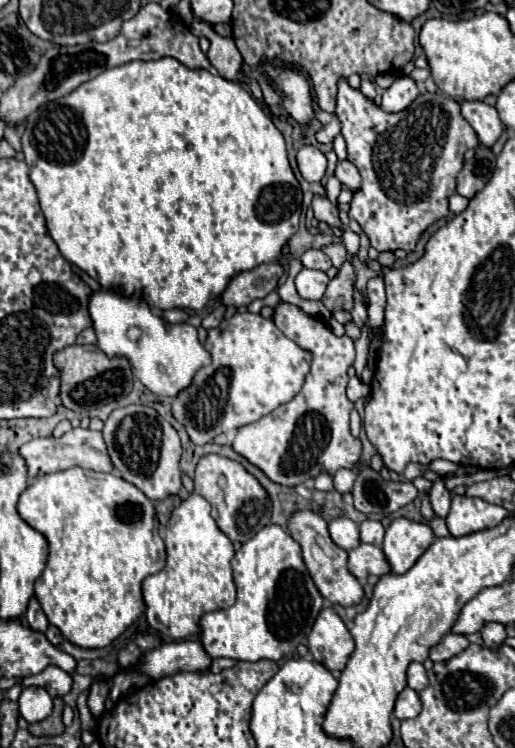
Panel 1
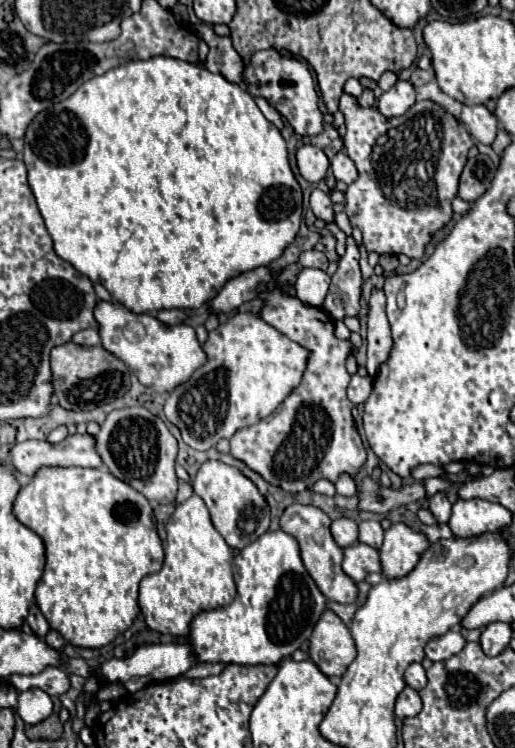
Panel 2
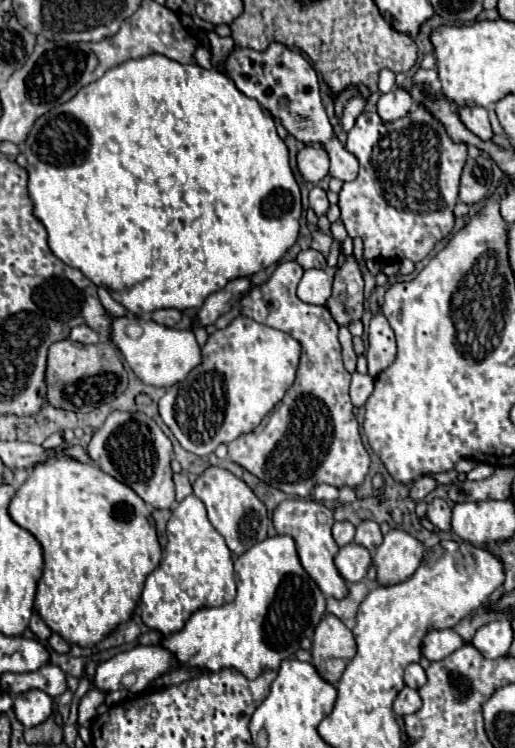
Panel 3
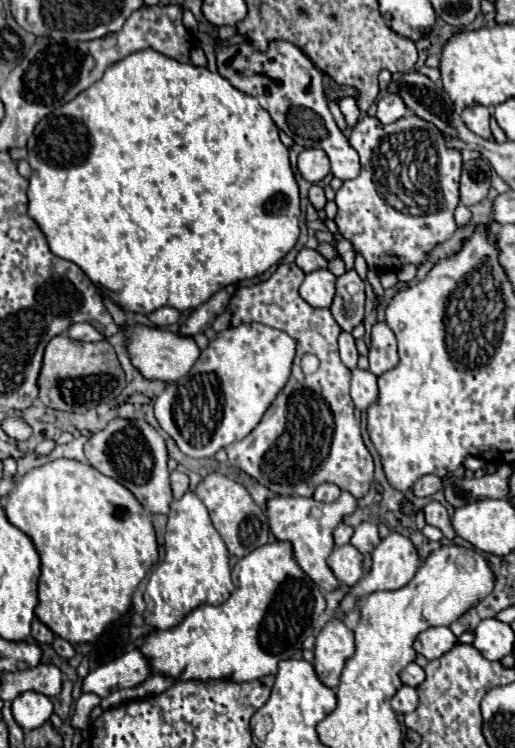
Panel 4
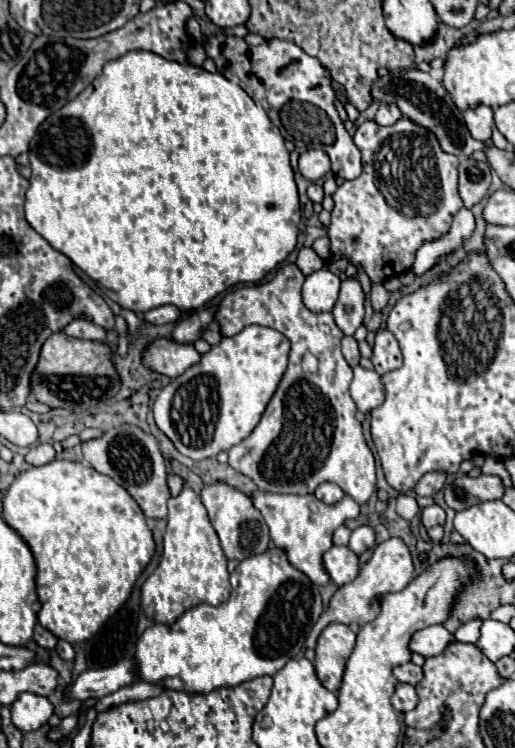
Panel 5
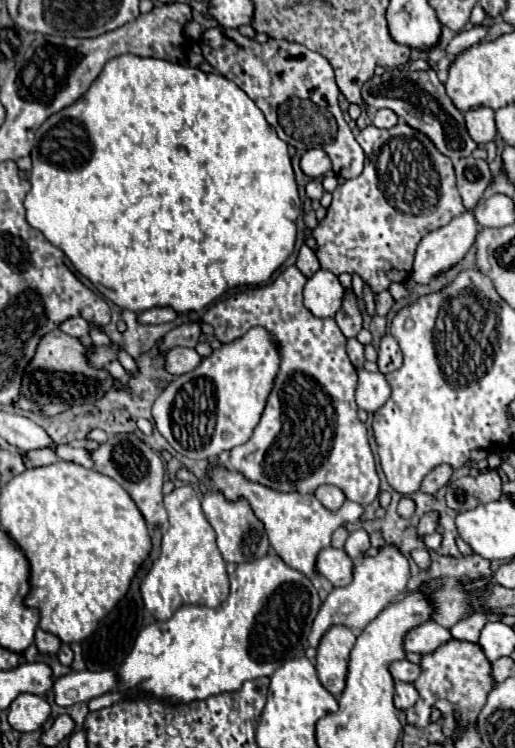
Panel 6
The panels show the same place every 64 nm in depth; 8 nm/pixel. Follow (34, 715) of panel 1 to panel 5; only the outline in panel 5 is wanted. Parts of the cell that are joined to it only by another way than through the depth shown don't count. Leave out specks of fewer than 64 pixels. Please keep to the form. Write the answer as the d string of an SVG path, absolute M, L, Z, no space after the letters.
M24 692L12 704L12 722L22 732L38 730L52 716L52 704L48 698Z

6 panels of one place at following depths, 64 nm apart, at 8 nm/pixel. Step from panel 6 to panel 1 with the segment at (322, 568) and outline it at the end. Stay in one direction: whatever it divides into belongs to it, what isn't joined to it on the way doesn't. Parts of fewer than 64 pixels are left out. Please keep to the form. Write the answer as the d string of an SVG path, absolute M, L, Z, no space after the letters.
M360 544L358 548L348 552L350 560L348 560L348 568L350 572L358 578L358 580L366 580L368 574L376 574L376 576L384 576L388 572L392 572L384 552L380 546L374 544Z

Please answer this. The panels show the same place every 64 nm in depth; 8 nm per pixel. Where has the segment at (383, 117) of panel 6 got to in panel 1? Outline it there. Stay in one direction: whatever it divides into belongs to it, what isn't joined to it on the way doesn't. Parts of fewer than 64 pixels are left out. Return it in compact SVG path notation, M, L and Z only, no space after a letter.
M398 76L394 84L382 96L382 108L386 112L400 112L404 110L414 98L418 96L418 86L410 76Z

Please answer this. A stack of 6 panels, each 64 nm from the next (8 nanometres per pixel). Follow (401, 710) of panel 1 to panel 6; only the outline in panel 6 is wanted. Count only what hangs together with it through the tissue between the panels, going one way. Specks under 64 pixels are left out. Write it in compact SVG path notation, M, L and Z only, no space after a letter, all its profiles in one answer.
M396 682L396 692L394 692L394 706L398 710L408 710L416 704L418 700L418 692L414 688L414 684L408 682Z

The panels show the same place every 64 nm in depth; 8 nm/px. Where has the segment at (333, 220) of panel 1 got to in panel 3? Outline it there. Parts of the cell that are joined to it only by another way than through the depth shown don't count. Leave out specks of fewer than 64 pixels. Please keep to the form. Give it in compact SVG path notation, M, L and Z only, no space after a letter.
M314 186L310 190L310 208L316 212L316 216L322 216L328 212L328 206L330 206L330 202L326 198L326 192L322 188Z

